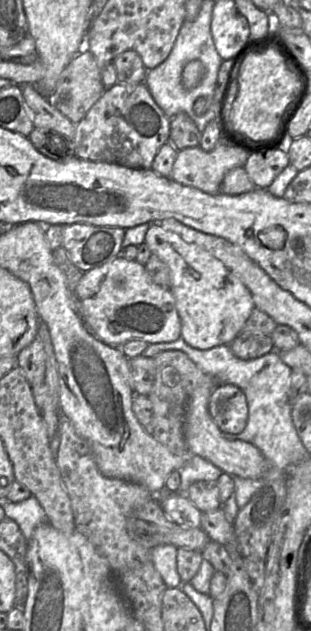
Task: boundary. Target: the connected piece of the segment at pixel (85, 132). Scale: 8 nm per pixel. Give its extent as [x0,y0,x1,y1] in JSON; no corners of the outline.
[73,82,170,169]

